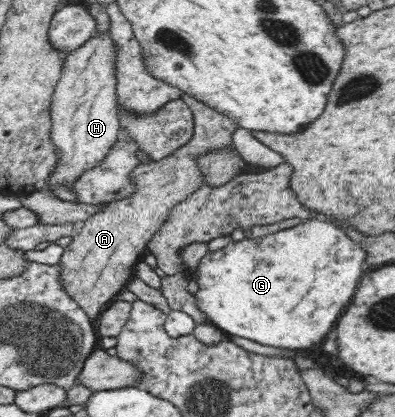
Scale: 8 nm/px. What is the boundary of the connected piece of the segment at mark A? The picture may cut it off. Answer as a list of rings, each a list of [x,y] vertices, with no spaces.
[[[183,93],[180,98],[191,107],[195,117],[193,140],[167,158],[151,164],[138,164],[133,168],[130,172],[133,192],[122,199],[96,205],[98,209],[95,214],[85,220],[81,232],[72,237],[56,263],[62,289],[83,309],[88,320],[95,320],[97,314],[113,300],[113,296],[124,291],[127,282],[136,276],[135,265],[148,253],[149,240],[166,223],[171,209],[193,194],[204,182],[204,174],[196,163],[196,156],[232,143],[232,132],[237,126],[231,117],[187,93]]]

